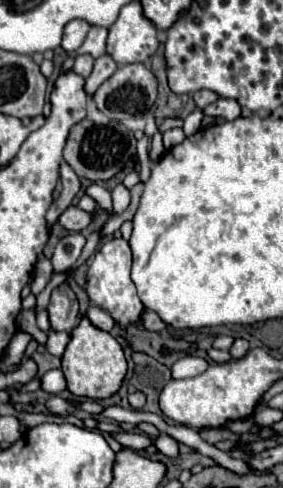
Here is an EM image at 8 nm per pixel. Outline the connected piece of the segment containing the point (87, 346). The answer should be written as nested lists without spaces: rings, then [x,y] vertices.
[[[82,317],[78,325],[70,331],[70,341],[62,355],[62,371],[68,381],[68,389],[74,395],[82,395],[90,399],[106,399],[120,389],[126,369],[128,365],[120,343],[110,333],[96,329],[88,317]]]

